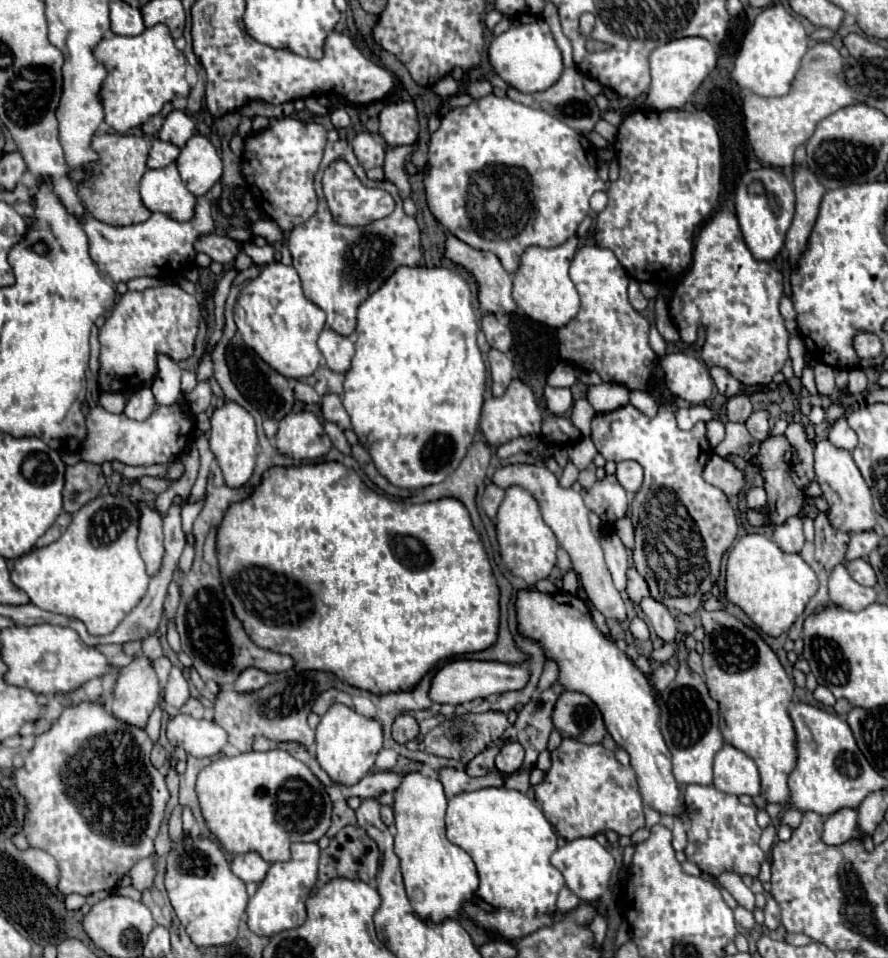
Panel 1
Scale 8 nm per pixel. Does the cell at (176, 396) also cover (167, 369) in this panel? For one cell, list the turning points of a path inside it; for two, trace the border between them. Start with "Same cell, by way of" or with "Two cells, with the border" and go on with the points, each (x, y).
Same cell, by way of (170, 383)

